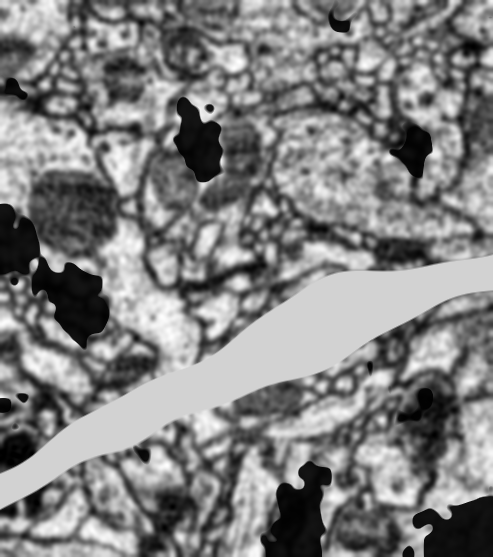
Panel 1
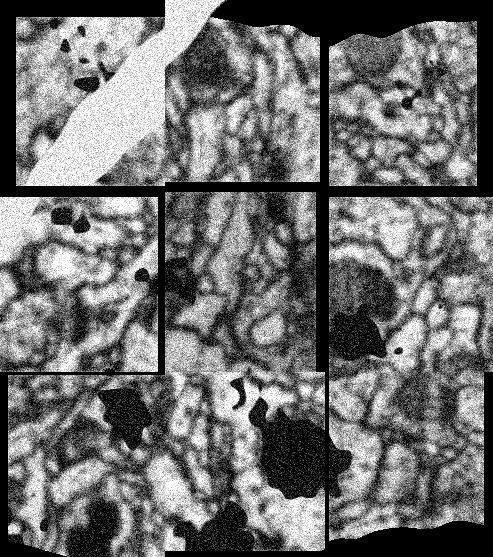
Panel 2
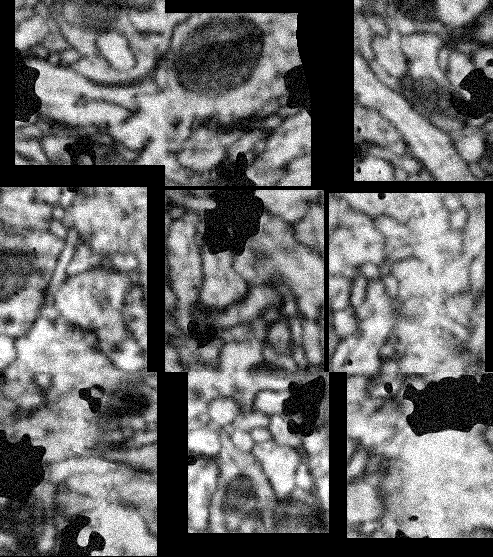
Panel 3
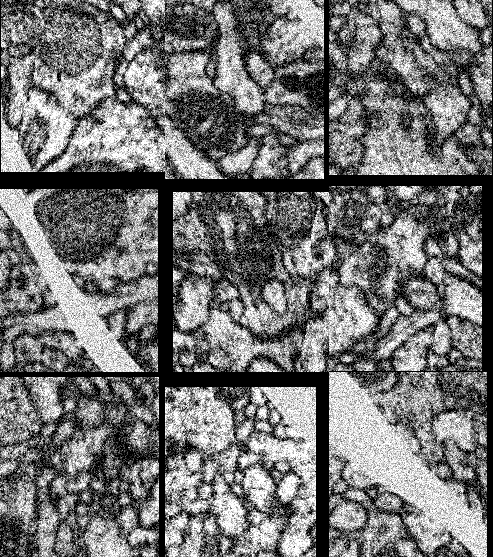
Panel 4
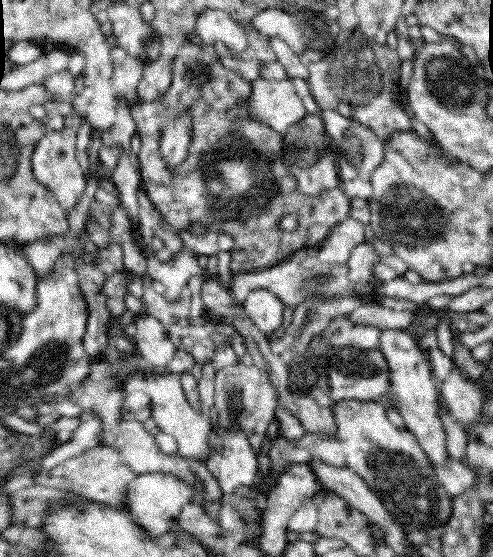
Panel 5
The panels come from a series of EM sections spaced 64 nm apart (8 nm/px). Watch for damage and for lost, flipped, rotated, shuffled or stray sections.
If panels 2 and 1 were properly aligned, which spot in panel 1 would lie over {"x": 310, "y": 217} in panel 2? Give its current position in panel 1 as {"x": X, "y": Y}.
{"x": 292, "y": 171}

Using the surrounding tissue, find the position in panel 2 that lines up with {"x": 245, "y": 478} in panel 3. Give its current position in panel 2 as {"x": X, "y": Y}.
{"x": 386, "y": 301}

